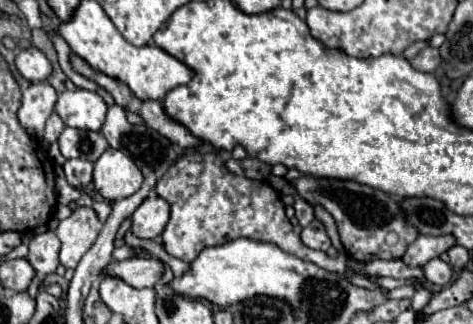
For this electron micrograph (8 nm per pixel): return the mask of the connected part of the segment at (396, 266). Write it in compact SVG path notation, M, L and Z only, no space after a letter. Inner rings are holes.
M395 259L395 261L371 261L371 263L365 265L365 271L369 275L383 275L383 277L393 277L393 279L421 277L419 269L407 267L401 259Z

